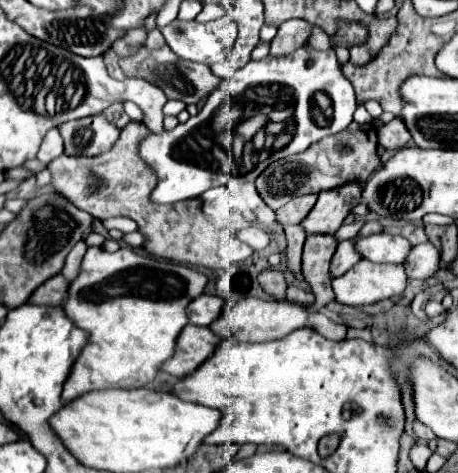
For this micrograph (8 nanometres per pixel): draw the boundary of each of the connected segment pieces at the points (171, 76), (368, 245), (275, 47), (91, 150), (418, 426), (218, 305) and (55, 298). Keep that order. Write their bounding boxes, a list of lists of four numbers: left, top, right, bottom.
[[119,45,221,105],[357,233,411,265],[269,19,313,57],[59,115,119,157],[413,421,437,451],[187,295,227,325],[29,273,69,305]]

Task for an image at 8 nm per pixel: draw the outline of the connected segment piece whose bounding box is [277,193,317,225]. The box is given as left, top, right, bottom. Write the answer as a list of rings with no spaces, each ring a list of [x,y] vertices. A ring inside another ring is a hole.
[[[309,193],[309,195],[301,195],[301,197],[293,197],[291,203],[287,203],[285,207],[281,207],[277,211],[277,219],[281,225],[289,225],[289,223],[299,223],[303,221],[303,217],[311,211],[311,205],[315,205],[317,195]]]

